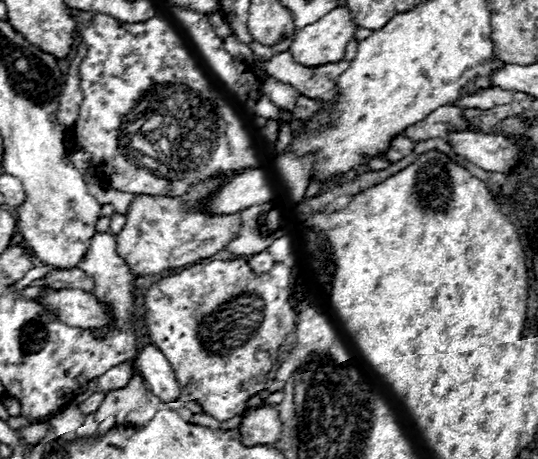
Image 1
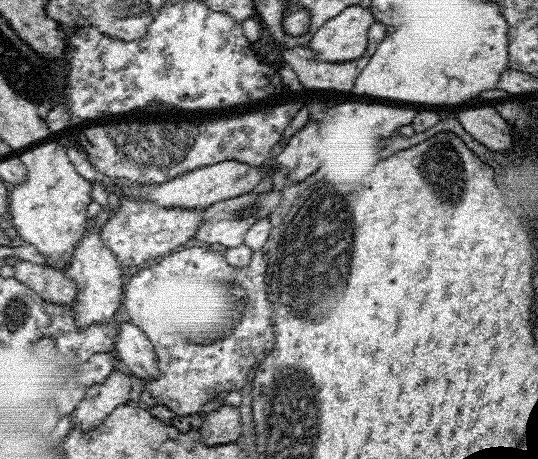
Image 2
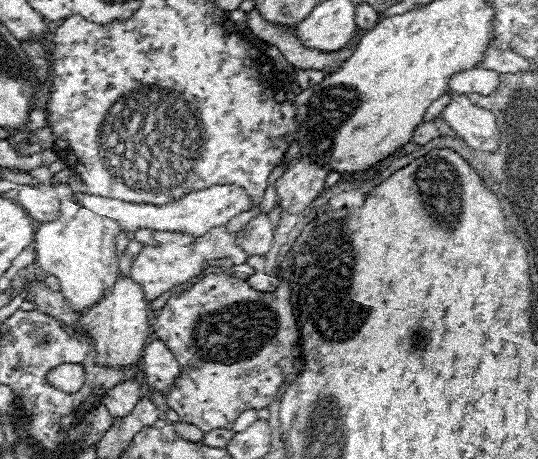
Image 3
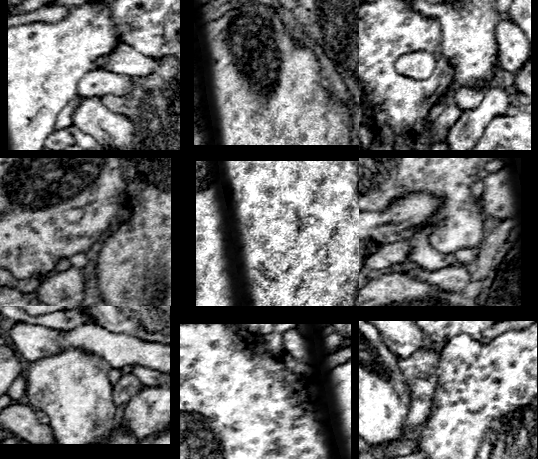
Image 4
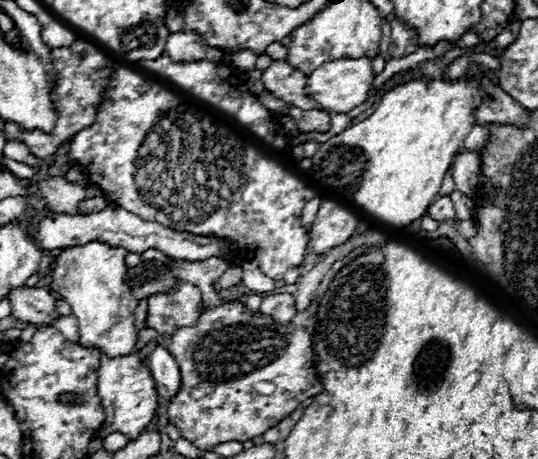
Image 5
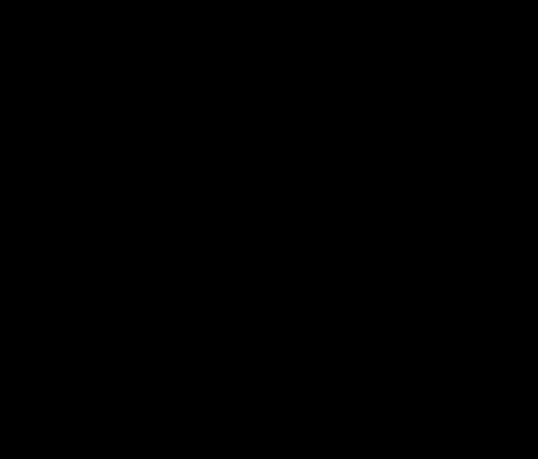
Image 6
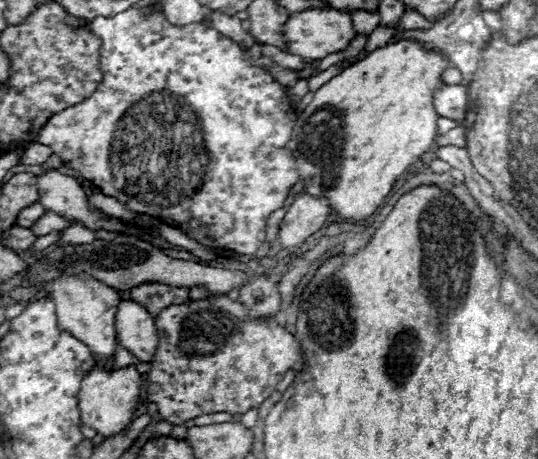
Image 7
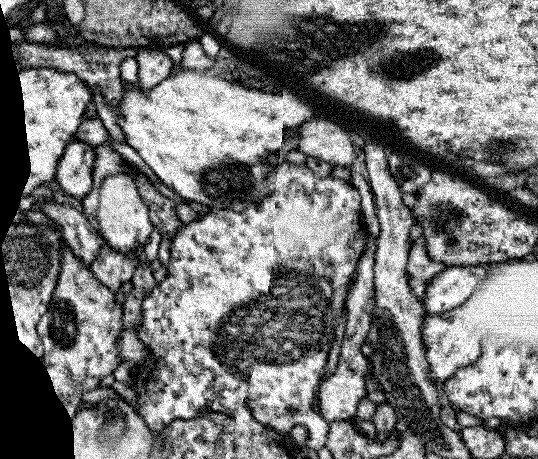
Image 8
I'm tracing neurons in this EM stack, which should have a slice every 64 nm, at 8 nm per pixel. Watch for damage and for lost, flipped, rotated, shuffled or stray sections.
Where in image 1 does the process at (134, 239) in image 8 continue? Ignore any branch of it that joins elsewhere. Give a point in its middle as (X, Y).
(325, 43)

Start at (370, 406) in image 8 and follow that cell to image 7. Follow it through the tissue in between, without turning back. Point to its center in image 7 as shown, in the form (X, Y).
(51, 223)

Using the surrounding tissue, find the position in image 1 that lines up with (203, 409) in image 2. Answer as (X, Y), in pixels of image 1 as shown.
(241, 413)

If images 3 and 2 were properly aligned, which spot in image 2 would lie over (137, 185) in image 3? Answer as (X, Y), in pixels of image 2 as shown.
(139, 164)

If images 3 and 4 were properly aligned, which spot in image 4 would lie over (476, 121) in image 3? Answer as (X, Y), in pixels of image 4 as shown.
(114, 125)

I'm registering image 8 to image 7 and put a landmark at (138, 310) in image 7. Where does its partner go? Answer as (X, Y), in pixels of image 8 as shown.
(439, 288)

